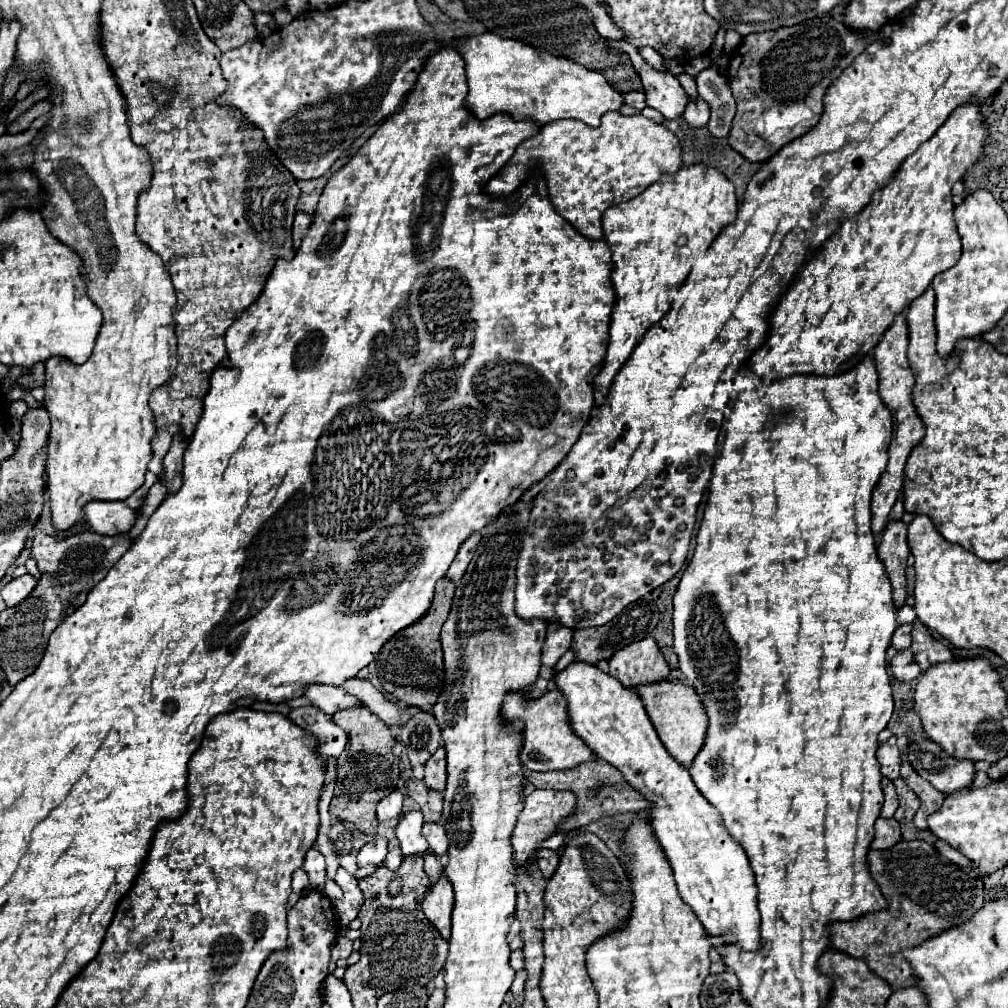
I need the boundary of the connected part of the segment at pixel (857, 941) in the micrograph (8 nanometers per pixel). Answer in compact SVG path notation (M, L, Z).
M900 840L892 850L870 850L868 868L876 884L886 884L882 888L888 908L874 914L864 914L852 922L832 924L832 948L846 952L852 958L864 958L870 970L884 978L894 990L914 986L918 976L912 966L904 958L894 956L942 934L944 930L968 922L986 902L982 878L974 874L972 868L946 860L932 844L924 840Z

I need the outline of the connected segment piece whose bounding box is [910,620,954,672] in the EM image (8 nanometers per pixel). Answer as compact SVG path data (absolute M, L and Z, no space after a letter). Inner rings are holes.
M920 620L914 622L910 650L914 652L914 658L920 664L922 672L936 666L936 664L940 664L940 662L952 662L954 660L952 652L940 640L930 636L928 628Z

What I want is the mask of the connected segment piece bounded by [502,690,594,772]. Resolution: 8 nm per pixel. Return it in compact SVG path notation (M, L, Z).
M558 690L546 692L538 700L526 700L522 694L510 694L502 706L504 720L524 720L524 748L522 764L534 772L552 772L552 770L570 770L594 758L594 752L586 746L582 738L574 734L568 718L568 702Z

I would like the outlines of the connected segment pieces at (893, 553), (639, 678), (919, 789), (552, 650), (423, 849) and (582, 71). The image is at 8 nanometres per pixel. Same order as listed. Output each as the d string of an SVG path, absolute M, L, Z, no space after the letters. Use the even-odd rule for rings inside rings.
M890 520L880 538L880 544L878 544L878 558L882 560L884 570L890 578L892 600L894 600L896 608L902 608L904 598L906 598L904 568L906 568L906 560L910 554L906 536L908 536L908 526L904 522Z
M654 638L634 642L610 658L610 676L614 676L626 688L658 682L668 674L670 666L664 660L664 654L660 652Z
M902 752L902 770L900 770L900 776L902 776L904 782L908 784L908 788L918 794L918 798L920 798L920 802L922 802L918 814L928 816L928 814L932 814L934 810L938 810L938 808L942 806L946 794L940 792L940 790L936 790L930 782L924 782L924 778L920 778L920 776L912 770L912 766L910 766L908 758L906 758L906 752Z
M550 622L546 642L542 646L542 664L548 668L554 668L556 662L562 658L562 654L570 648L570 642L572 642L572 630Z
M408 812L396 826L396 836L404 856L422 856L428 852L428 842L422 836L422 812Z
M486 32L450 46L456 46L466 64L468 96L464 104L478 120L504 112L514 120L546 124L560 118L574 118L596 128L600 126L602 114L620 110L624 104L622 94L616 92L600 72L588 70L562 56L534 50L518 40Z

